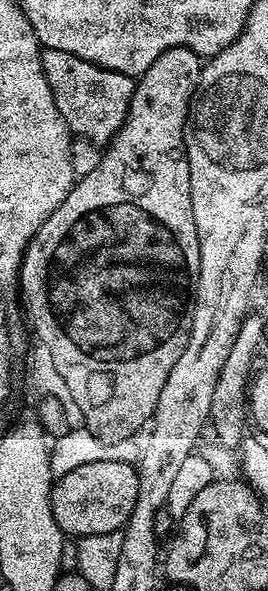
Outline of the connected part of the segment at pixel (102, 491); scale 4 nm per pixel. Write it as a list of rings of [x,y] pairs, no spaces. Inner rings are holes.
[[[98,461],[83,464],[59,477],[52,487],[53,517],[61,531],[72,539],[121,532],[134,511],[134,503],[138,503],[138,475],[136,465],[130,462]]]

